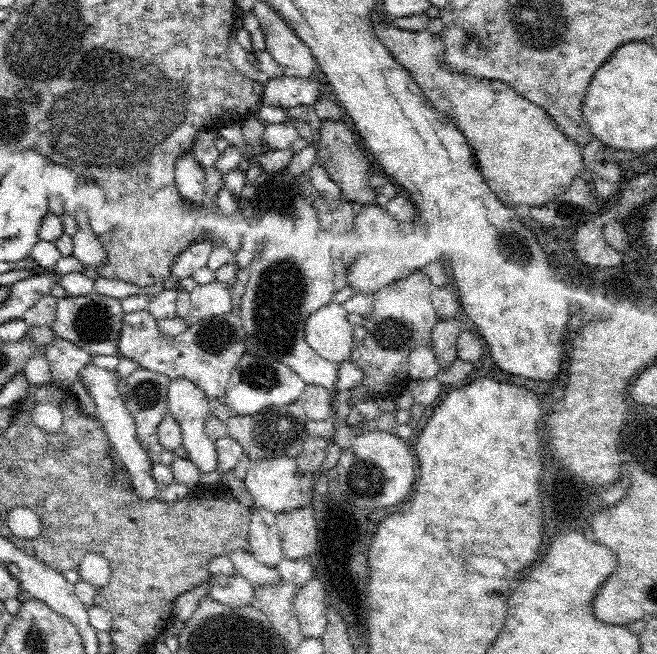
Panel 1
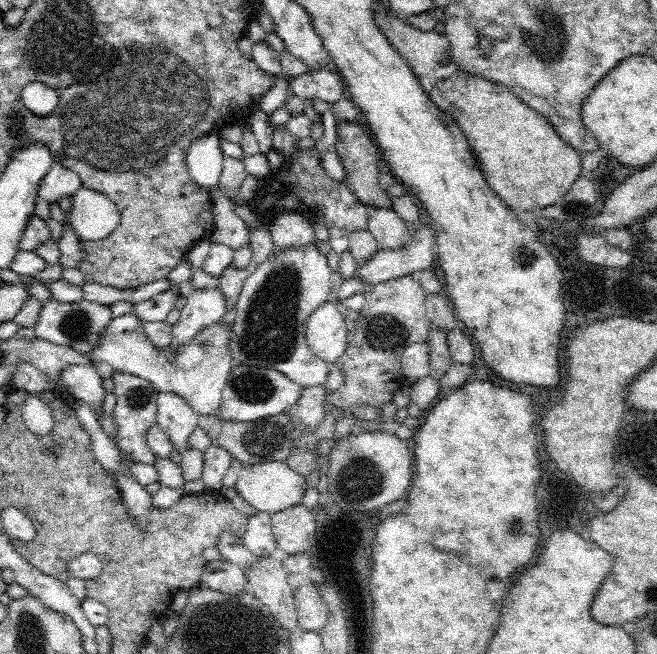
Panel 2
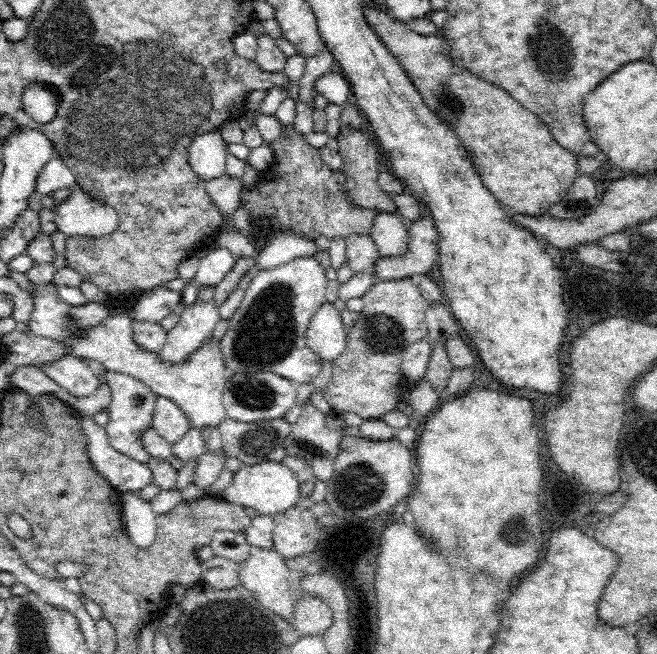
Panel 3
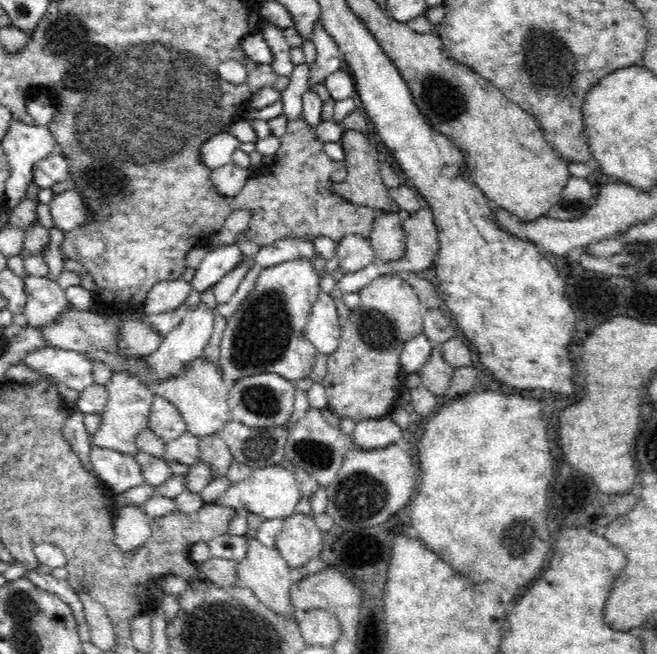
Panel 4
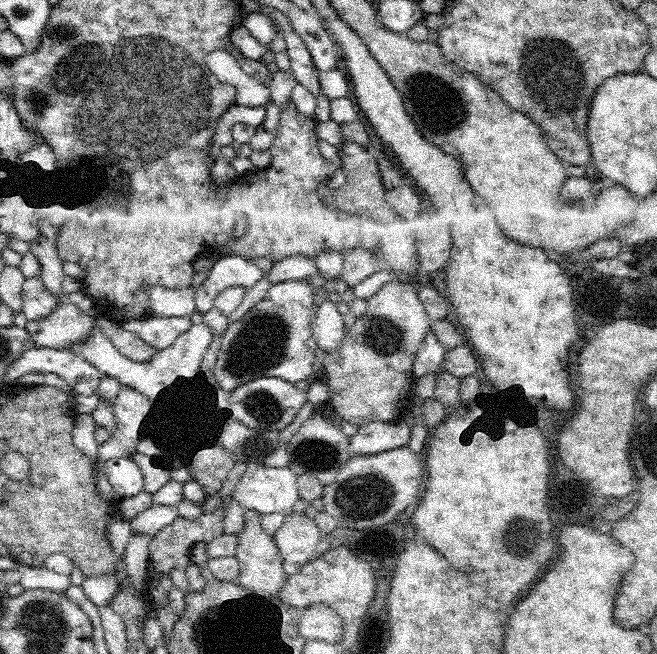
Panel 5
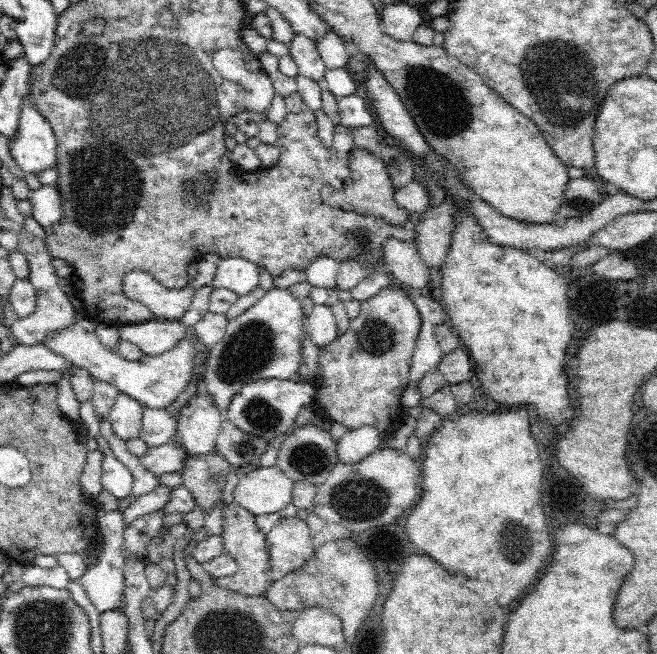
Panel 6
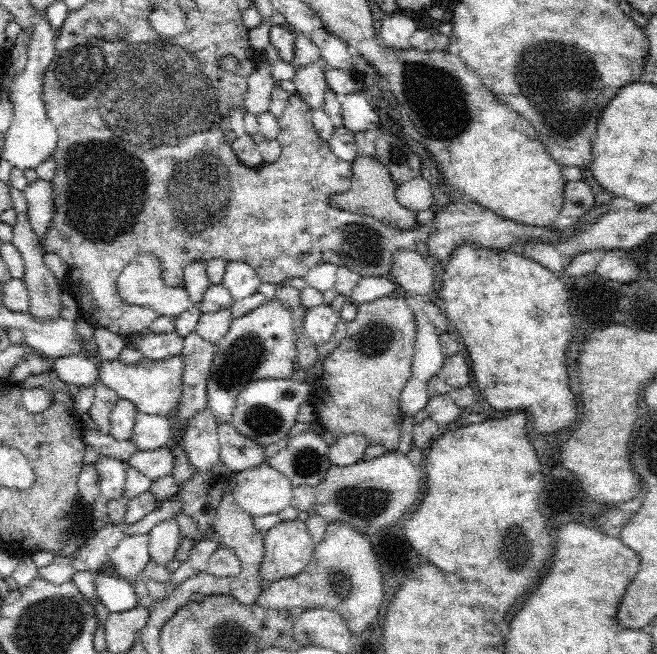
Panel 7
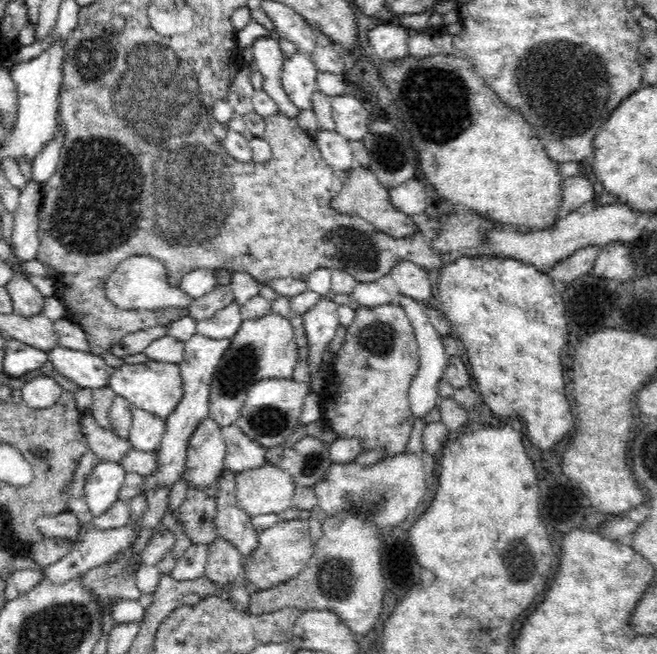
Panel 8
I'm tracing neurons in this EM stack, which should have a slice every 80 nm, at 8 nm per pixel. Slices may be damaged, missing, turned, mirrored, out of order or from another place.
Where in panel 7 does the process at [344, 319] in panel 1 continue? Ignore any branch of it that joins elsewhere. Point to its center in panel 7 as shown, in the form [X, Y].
[321, 321]

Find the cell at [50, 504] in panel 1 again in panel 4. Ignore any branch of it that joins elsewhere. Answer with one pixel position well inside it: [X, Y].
[19, 473]

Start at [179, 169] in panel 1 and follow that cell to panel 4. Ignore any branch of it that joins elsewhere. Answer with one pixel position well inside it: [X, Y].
[216, 152]

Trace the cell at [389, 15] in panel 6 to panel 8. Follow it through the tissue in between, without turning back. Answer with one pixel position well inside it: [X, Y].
[387, 40]

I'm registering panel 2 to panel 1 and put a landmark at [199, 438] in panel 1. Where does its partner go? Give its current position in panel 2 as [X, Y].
[190, 444]

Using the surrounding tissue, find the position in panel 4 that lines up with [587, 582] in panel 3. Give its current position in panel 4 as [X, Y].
[589, 585]

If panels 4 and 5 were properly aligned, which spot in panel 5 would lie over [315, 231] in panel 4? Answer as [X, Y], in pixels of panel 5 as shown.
[321, 237]

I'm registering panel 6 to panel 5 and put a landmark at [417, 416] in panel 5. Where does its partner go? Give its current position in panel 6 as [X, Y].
[412, 416]

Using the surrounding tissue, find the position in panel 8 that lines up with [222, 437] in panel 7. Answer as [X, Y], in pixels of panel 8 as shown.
[226, 434]

